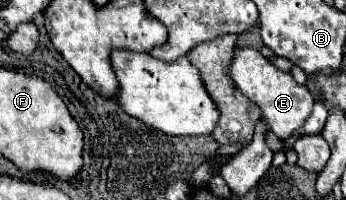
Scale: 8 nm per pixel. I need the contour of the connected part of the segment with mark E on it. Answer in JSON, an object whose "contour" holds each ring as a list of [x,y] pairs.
{"contour":[[[250,47],[238,49],[228,71],[234,85],[262,109],[262,117],[268,121],[272,133],[278,135],[282,141],[286,141],[294,131],[298,131],[310,117],[314,107],[314,97],[310,89],[298,85],[290,73],[272,65],[260,51]]]}

